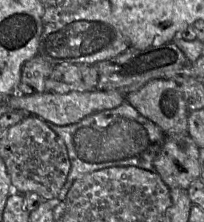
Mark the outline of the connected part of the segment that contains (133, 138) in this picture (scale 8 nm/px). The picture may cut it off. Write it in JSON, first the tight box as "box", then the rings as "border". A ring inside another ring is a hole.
{"box":[47,102,166,202],"border":[[[127,102],[113,109],[93,113],[69,125],[47,123],[64,142],[70,160],[67,180],[57,196],[61,202],[64,202],[74,181],[86,173],[117,166],[153,170],[153,162],[166,135],[158,125],[142,116]]]}

